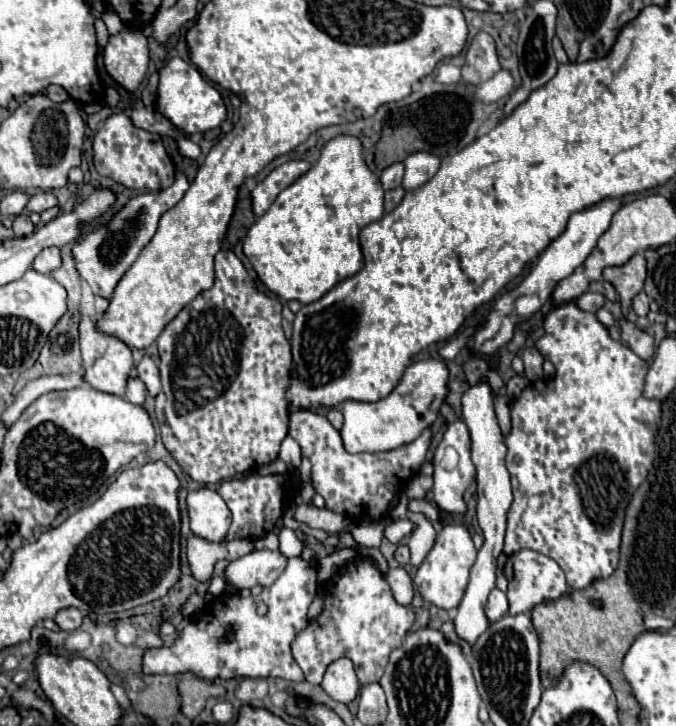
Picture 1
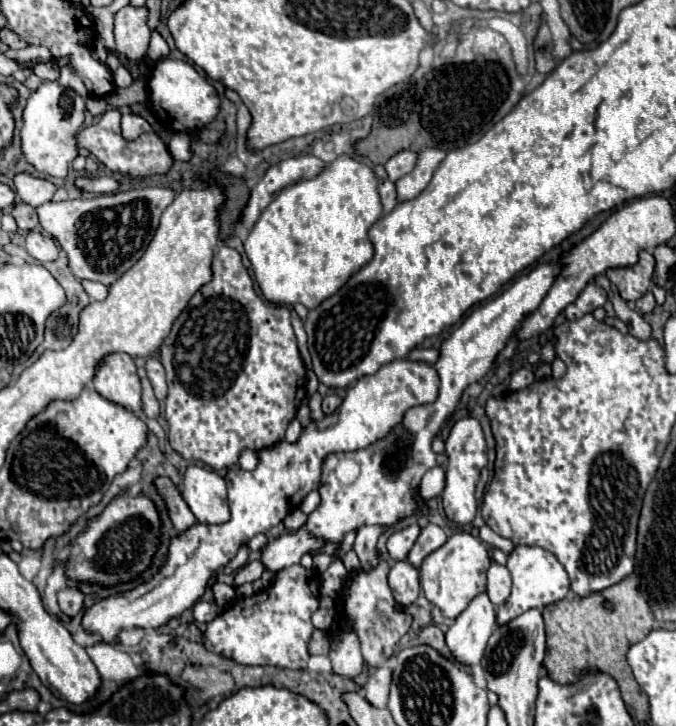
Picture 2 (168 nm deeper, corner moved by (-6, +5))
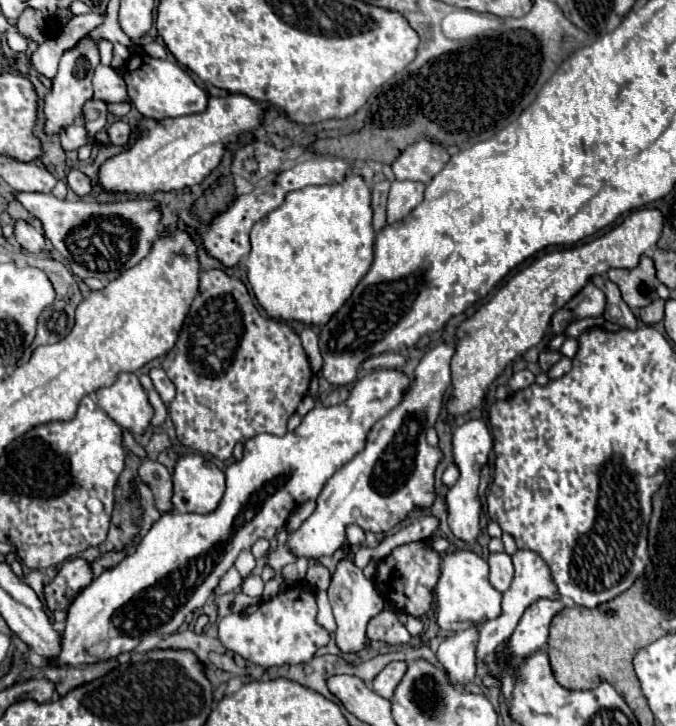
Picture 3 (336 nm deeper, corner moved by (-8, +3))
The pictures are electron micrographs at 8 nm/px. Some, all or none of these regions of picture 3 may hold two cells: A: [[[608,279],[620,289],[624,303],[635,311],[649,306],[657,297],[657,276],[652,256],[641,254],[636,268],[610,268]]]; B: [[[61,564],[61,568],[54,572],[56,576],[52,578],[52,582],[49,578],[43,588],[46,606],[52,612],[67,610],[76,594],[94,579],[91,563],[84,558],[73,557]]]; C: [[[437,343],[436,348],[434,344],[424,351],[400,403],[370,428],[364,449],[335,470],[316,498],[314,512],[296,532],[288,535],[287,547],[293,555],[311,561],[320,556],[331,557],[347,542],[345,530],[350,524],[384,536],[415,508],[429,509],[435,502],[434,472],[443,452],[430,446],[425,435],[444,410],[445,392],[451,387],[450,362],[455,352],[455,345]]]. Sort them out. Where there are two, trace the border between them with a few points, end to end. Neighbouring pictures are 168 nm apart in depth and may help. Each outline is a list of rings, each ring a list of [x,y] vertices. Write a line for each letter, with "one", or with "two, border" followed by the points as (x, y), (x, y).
A: one
B: one
C: one

